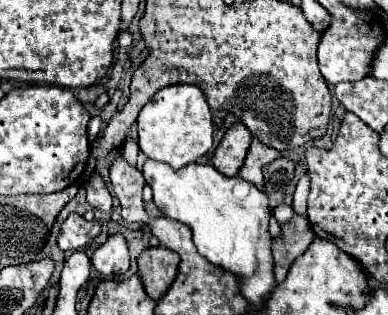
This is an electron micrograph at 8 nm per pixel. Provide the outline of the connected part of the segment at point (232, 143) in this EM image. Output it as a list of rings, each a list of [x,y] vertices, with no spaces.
[[[236,121],[226,131],[220,145],[216,147],[216,151],[212,155],[212,165],[228,177],[238,175],[240,167],[244,165],[250,141],[252,141],[252,133],[246,129],[246,125],[242,121]]]

